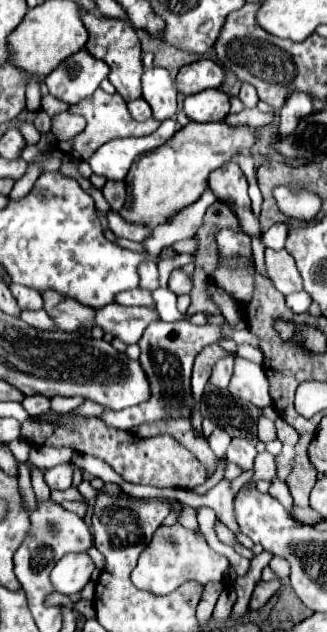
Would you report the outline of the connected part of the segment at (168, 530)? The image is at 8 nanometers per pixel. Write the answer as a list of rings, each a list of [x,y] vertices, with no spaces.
[[[182,525],[160,527],[152,537],[146,551],[141,553],[137,566],[131,573],[131,581],[138,589],[149,591],[155,595],[166,595],[186,581],[198,581],[202,585],[210,581],[224,581],[228,569],[228,559],[224,555],[214,553],[204,541],[200,531],[184,529]]]

